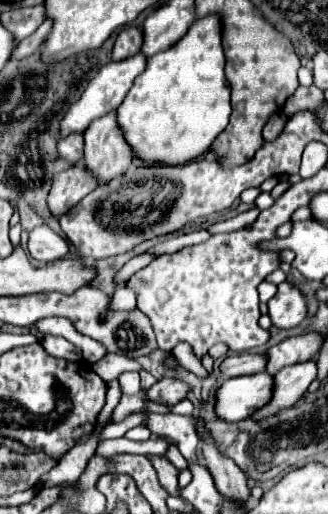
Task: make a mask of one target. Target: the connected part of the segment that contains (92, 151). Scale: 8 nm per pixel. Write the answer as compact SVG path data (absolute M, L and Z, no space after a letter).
M109 112L91 122L85 130L85 166L101 180L109 182L111 178L123 174L133 160L133 152L129 144L125 144L125 136L121 136L121 126L117 124L117 112Z

